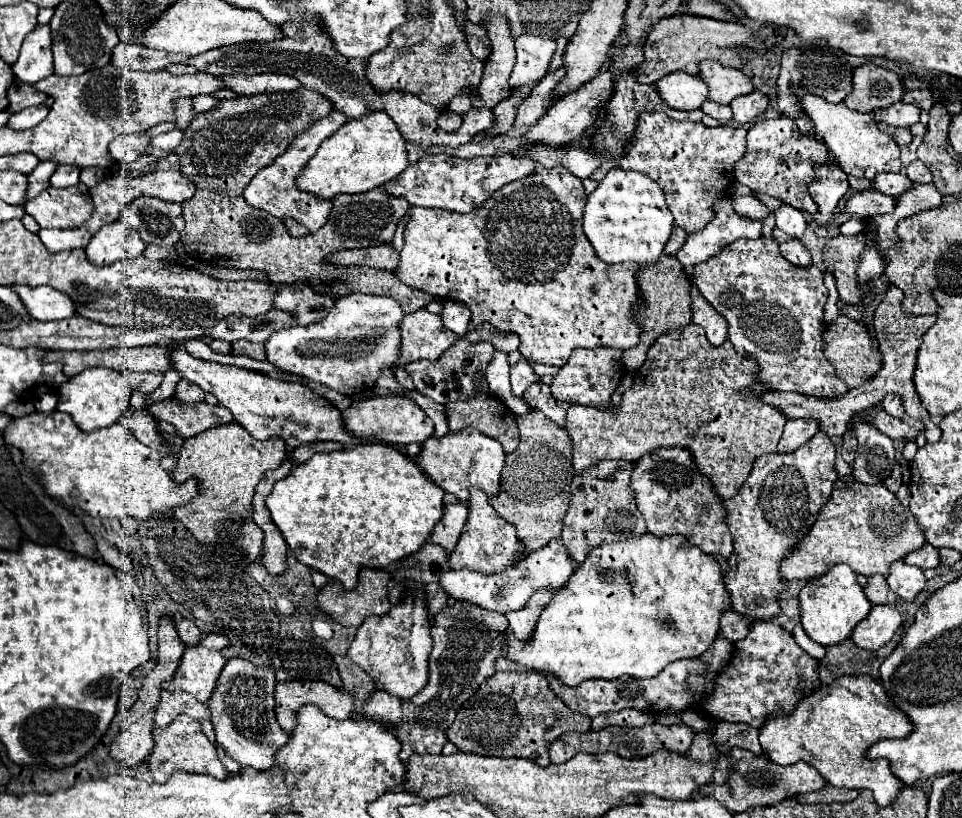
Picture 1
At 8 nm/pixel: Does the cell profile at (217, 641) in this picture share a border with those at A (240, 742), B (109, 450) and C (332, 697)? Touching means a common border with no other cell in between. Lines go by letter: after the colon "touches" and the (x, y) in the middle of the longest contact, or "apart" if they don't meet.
A: touches (217, 681)
B: apart
C: apart

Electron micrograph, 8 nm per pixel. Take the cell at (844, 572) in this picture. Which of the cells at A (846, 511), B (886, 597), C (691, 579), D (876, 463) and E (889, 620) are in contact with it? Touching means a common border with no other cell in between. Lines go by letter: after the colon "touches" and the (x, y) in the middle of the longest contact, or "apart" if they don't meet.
A: touches (835, 563)
B: touches (866, 597)
C: apart
D: apart
E: touches (860, 621)

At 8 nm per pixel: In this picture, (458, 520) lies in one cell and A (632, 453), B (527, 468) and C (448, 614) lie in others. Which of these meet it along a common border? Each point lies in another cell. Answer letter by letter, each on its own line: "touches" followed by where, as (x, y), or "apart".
A: apart
B: apart
C: apart

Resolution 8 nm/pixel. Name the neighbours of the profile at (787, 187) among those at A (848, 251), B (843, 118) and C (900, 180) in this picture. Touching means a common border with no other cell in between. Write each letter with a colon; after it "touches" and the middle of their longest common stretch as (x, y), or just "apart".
A: apart
B: touches (827, 146)
C: apart

